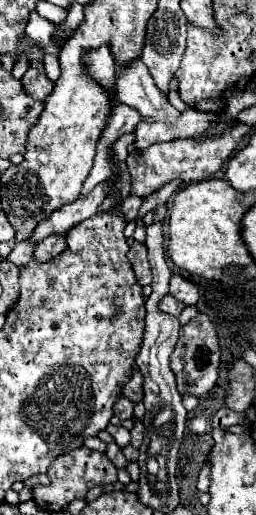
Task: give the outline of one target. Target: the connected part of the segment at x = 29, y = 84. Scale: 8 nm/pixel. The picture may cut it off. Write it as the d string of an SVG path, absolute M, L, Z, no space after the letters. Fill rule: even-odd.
M34 46L34 48L26 50L26 56L30 58L32 64L30 64L28 72L22 78L22 86L24 86L28 96L32 96L34 100L44 102L50 96L50 92L54 90L54 82L46 76L44 66L42 66L42 56L44 54L40 52L40 48Z

